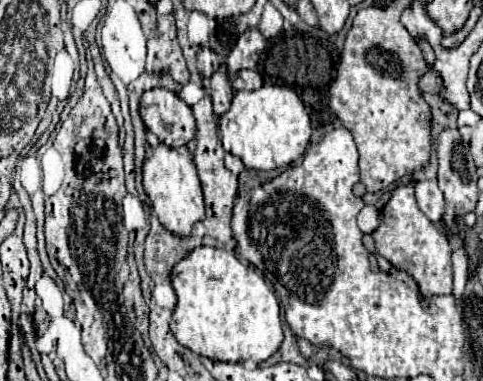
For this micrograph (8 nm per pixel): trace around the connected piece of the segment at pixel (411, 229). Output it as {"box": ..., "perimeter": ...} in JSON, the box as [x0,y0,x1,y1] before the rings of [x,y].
{"box":[372,181,452,301],"perimeter":[[[416,181],[394,185],[390,201],[380,209],[380,225],[374,229],[372,237],[376,241],[376,251],[396,269],[408,273],[418,283],[422,299],[428,301],[436,295],[452,293],[452,251],[442,229],[420,211],[414,197],[414,185]]]}

